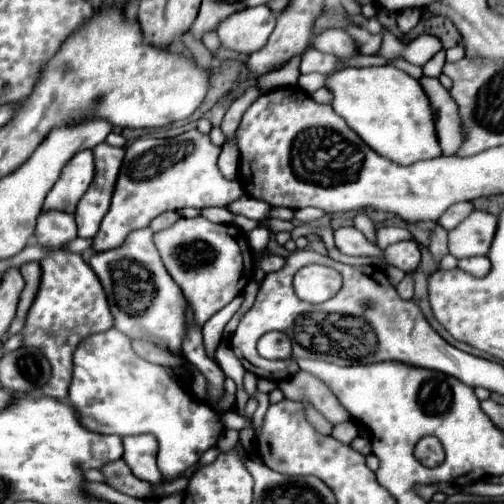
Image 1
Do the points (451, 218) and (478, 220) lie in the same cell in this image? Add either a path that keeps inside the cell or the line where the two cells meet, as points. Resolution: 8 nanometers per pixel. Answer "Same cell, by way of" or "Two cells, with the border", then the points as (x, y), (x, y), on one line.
Two cells, with the border (449, 230), (455, 229), (475, 210)

